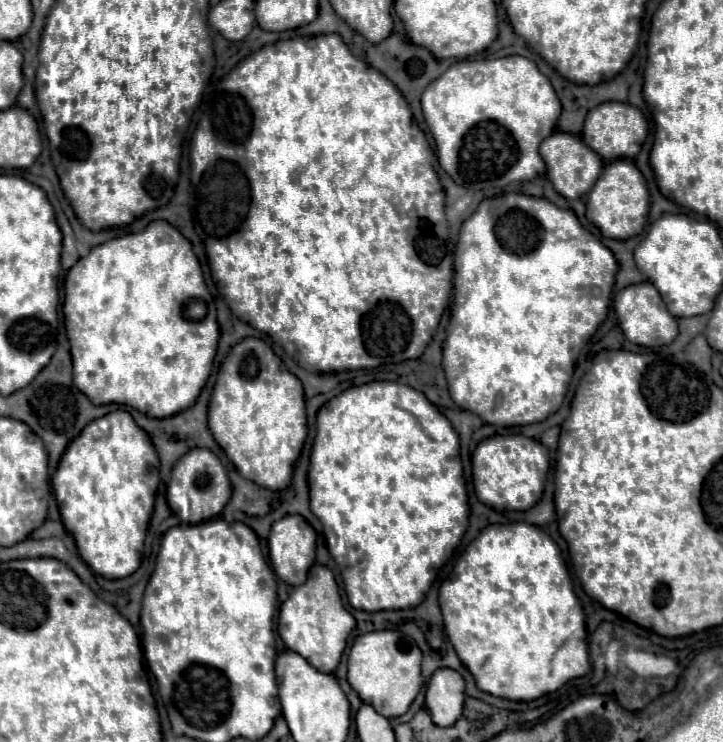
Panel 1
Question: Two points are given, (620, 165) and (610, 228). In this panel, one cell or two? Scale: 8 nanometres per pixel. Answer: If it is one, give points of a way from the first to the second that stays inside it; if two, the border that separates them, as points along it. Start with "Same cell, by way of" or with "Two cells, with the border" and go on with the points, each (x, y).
Same cell, by way of (598, 197), (600, 209), (609, 228)

